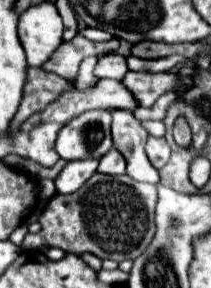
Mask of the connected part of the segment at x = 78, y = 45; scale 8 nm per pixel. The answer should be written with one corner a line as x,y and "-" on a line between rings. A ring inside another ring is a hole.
81,35
71,39
69,43
61,43
57,51
51,55
51,59
45,61
43,69
61,75
67,81
73,81
77,77
79,63
89,55
107,55
119,49
119,41
111,39
107,43
93,43

